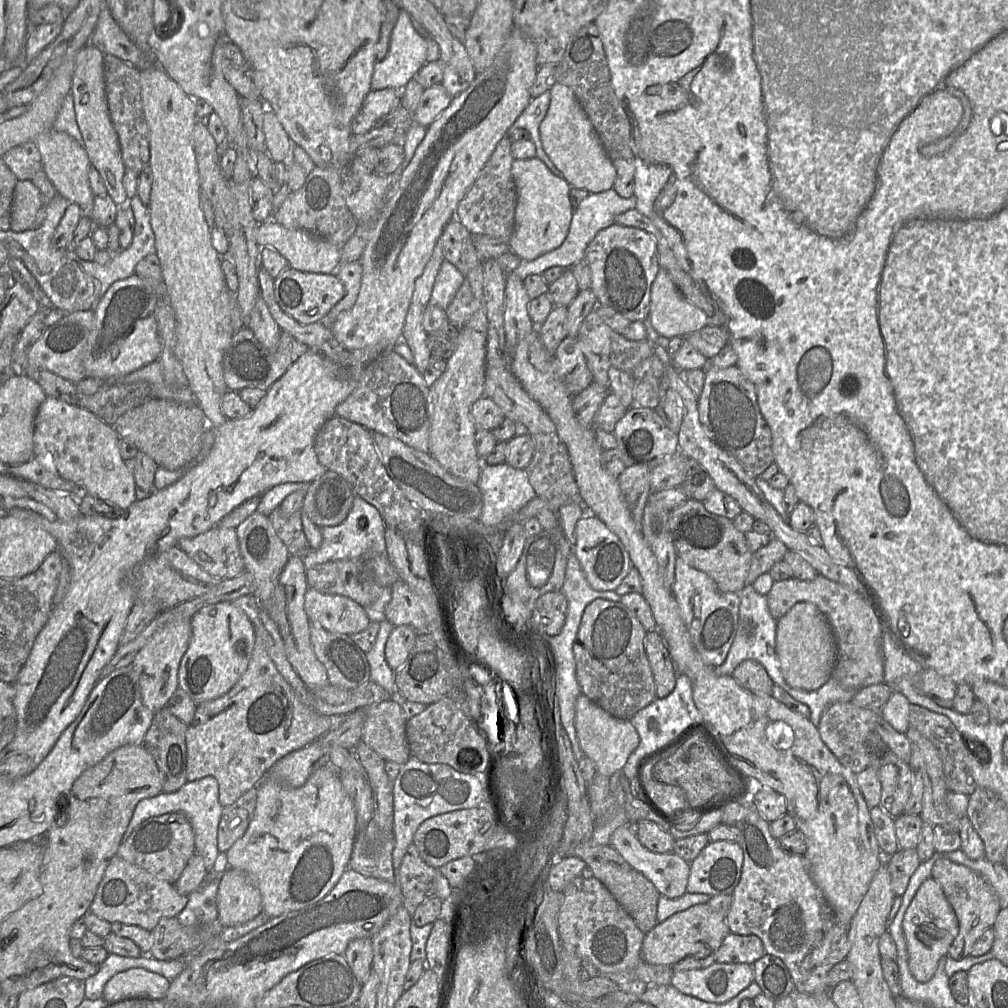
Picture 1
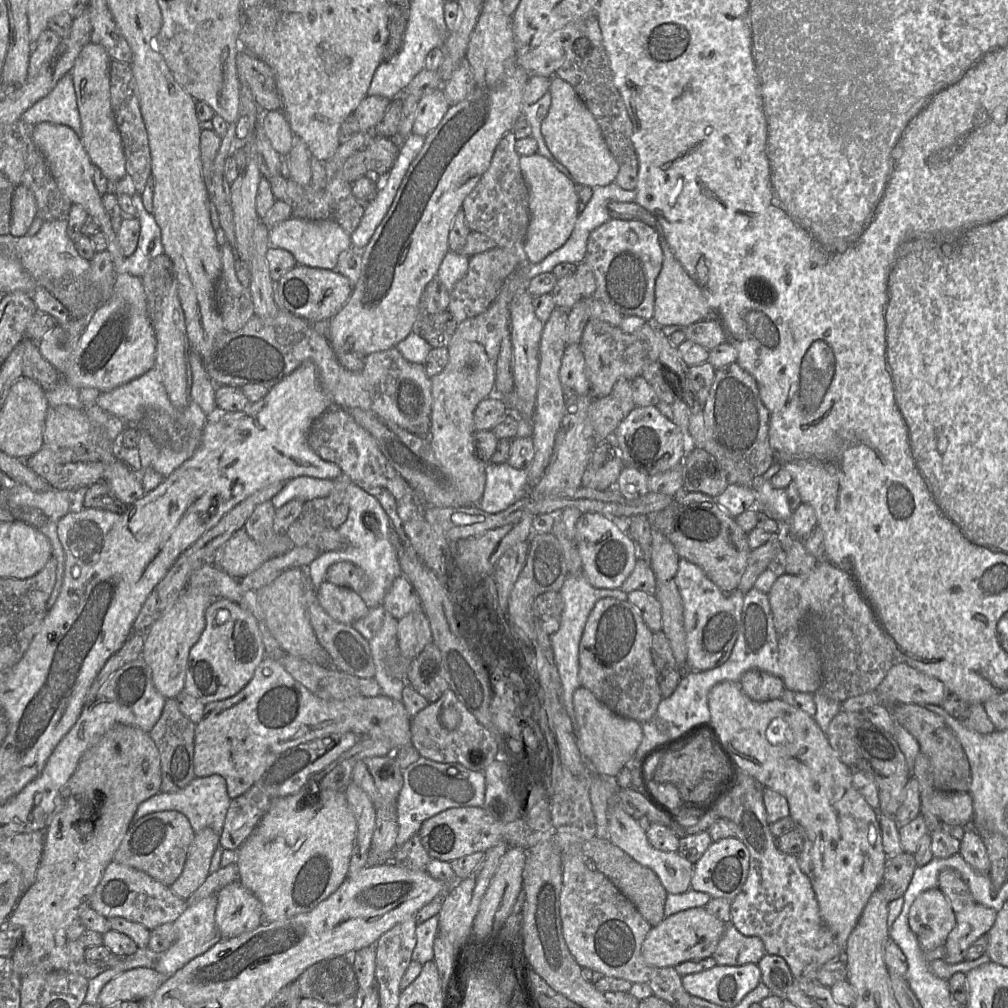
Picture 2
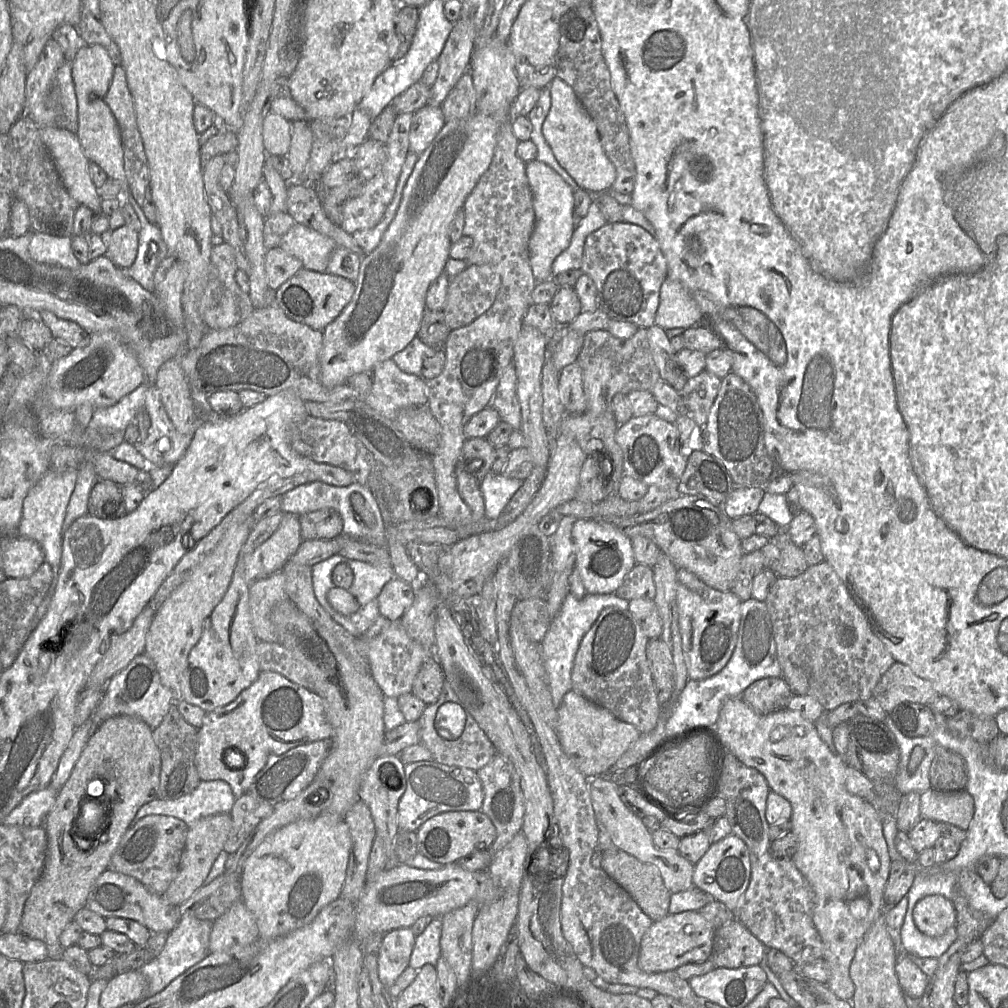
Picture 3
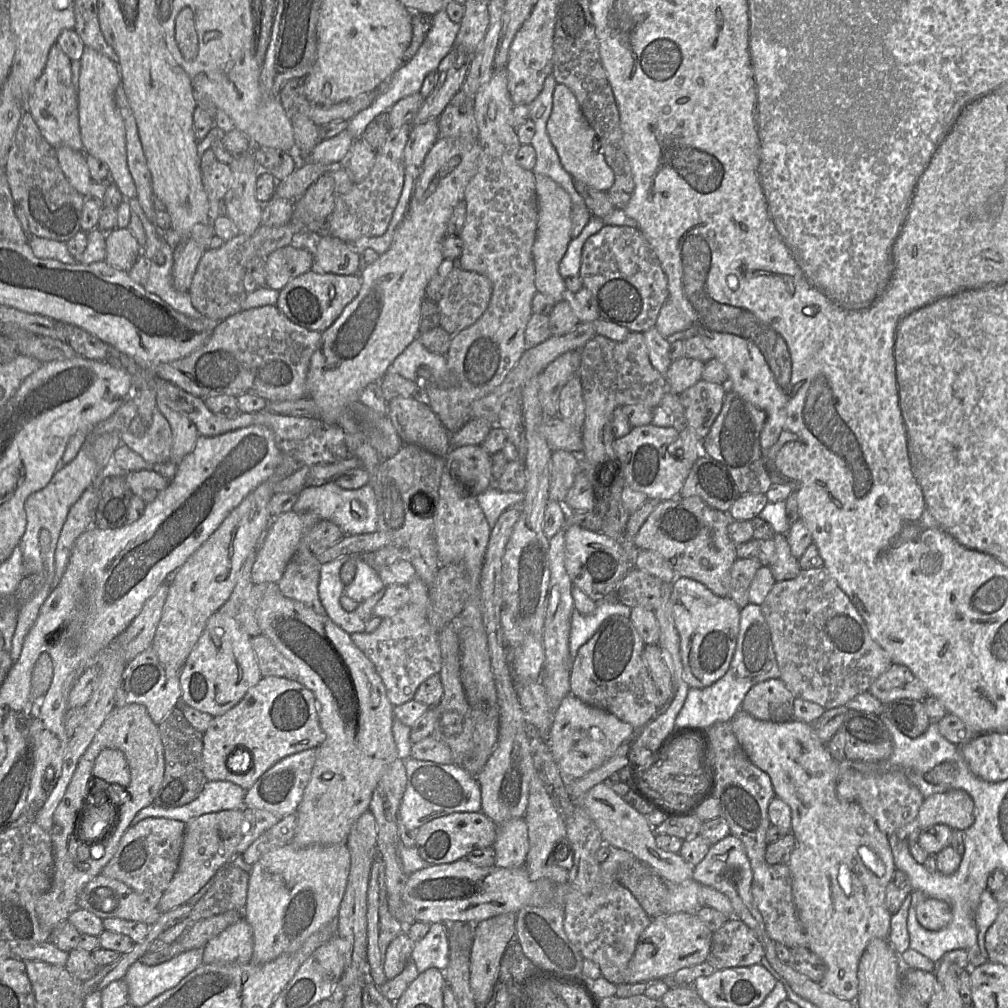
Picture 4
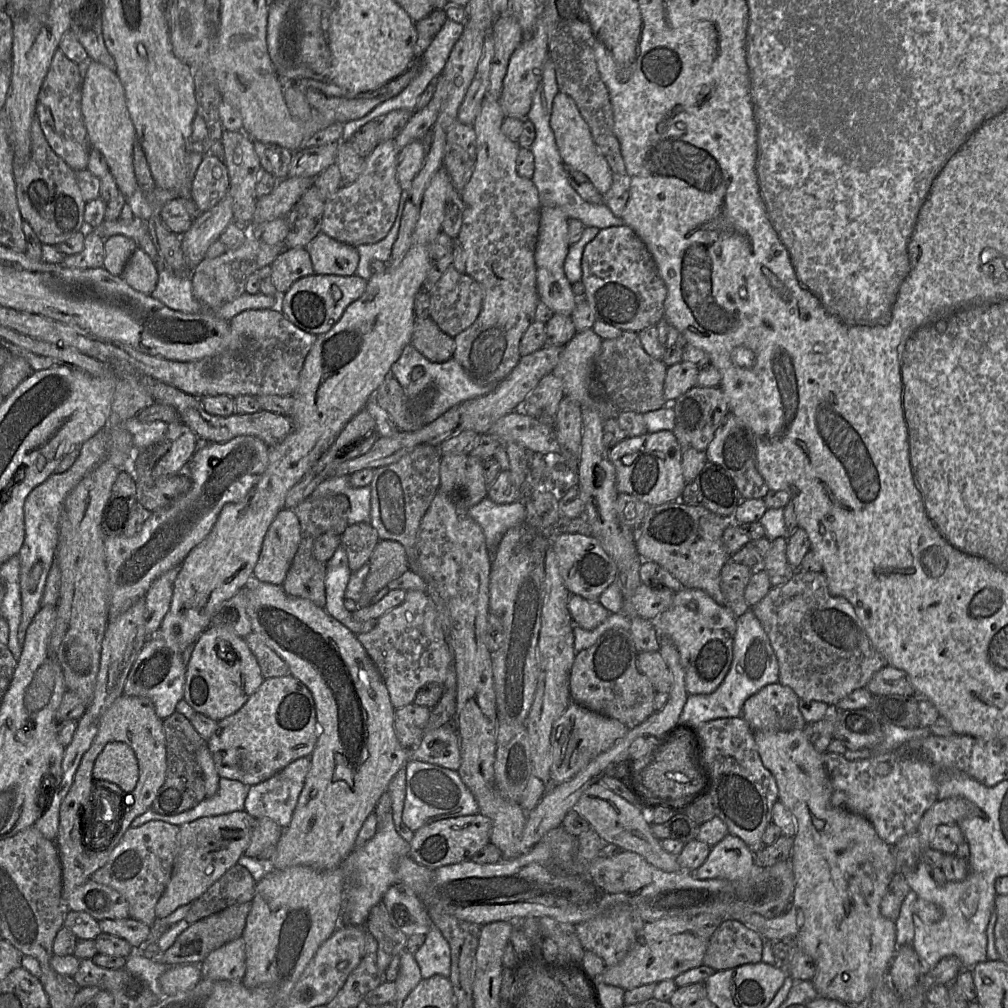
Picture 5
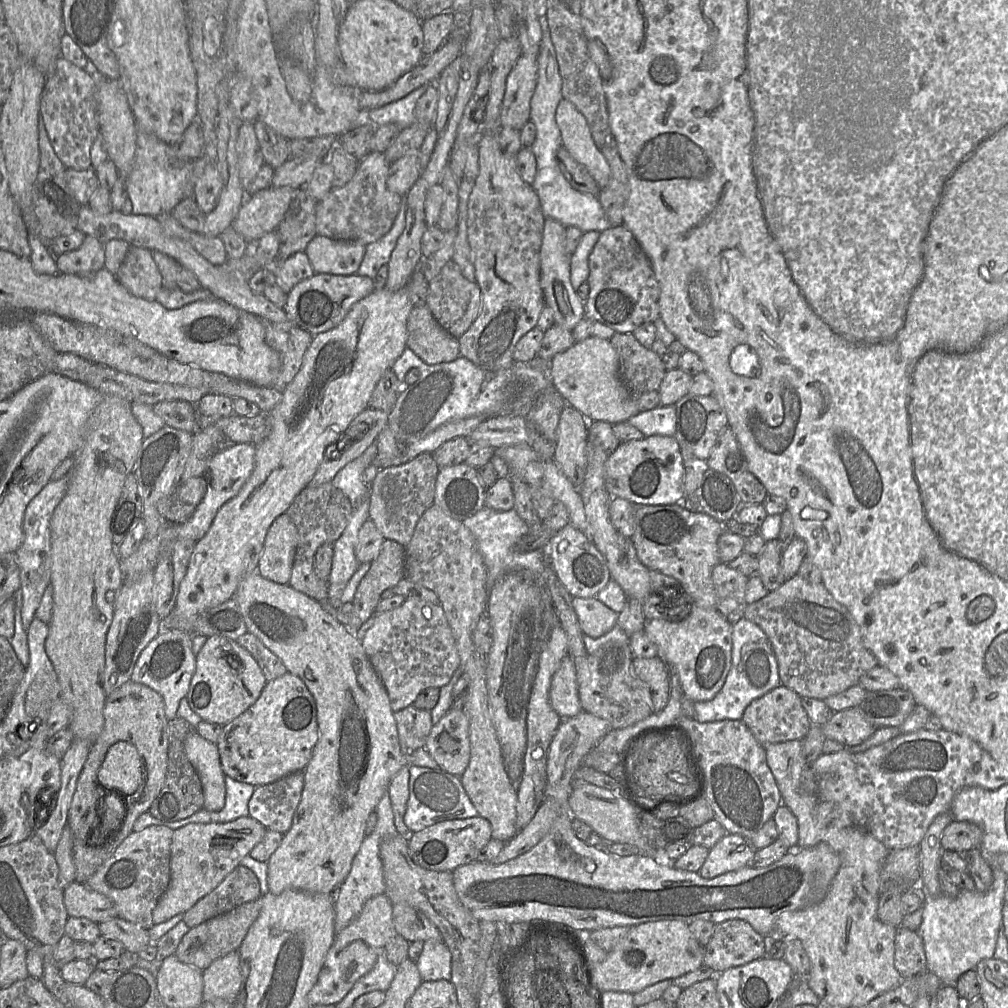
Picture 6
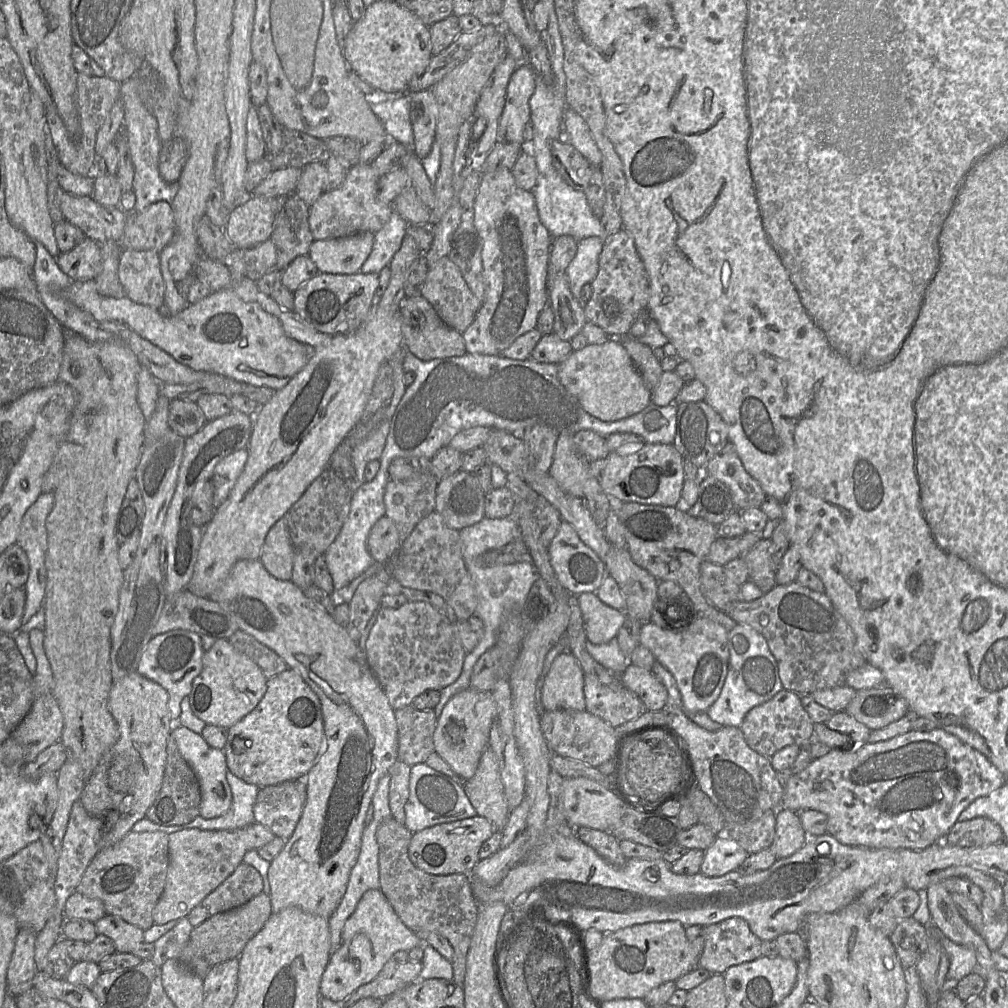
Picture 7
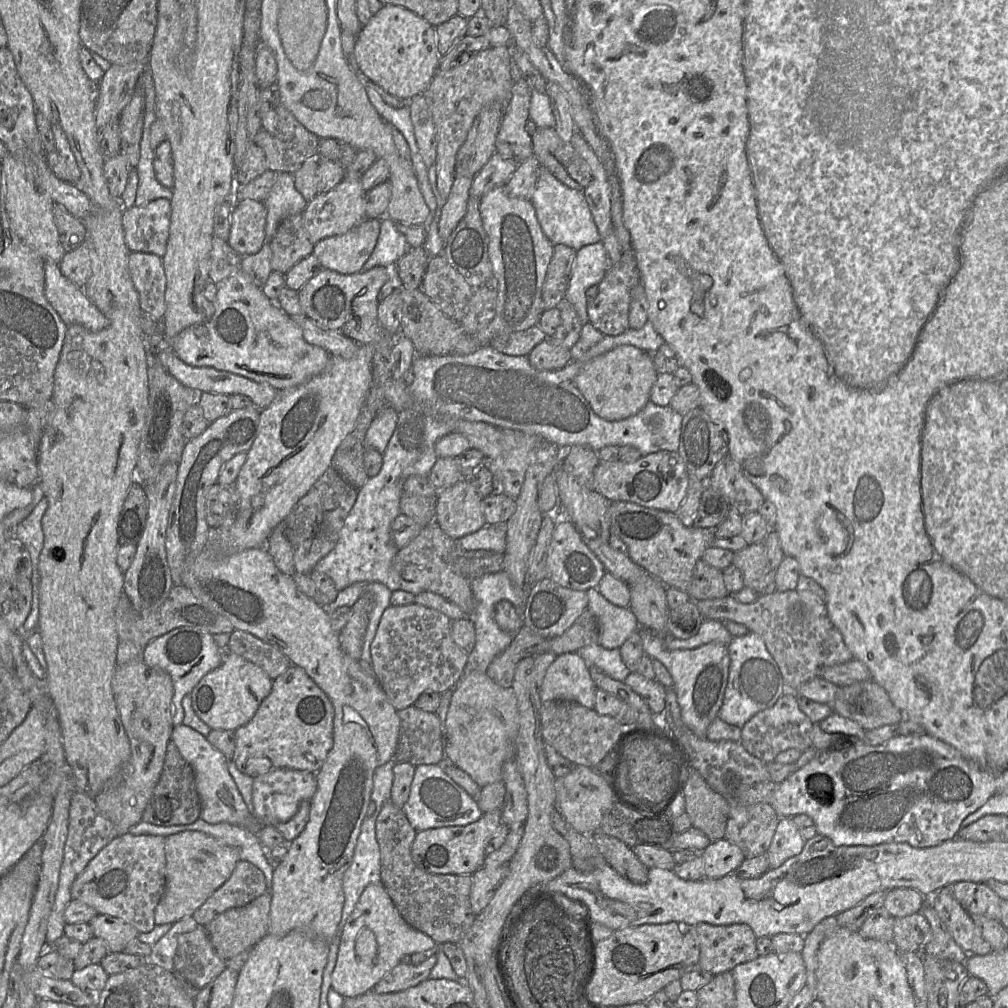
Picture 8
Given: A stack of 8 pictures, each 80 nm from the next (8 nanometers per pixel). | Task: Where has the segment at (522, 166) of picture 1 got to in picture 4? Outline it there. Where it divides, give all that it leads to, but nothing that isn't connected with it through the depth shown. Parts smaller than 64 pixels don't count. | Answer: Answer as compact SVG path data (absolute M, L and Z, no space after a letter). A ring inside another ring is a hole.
M535 175L538 202L538 222L536 238L532 247L535 267L535 286L538 292L559 302L568 297L565 279L559 272L559 264L565 255L572 239L571 212L573 203L570 195L548 176Z

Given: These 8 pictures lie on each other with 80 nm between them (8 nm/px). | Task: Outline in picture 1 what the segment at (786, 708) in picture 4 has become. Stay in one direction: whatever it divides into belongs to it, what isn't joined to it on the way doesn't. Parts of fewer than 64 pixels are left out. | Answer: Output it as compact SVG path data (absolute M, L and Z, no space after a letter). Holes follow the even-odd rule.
M744 660L734 669L732 676L741 687L753 694L771 696L774 682L760 662Z

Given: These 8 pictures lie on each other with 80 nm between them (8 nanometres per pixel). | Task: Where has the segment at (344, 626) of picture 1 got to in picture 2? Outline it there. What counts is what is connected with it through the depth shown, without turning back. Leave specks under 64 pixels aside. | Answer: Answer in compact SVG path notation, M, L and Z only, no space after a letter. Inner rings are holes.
M326 581L316 591L316 597L331 618L346 625L364 617L369 610L357 593Z

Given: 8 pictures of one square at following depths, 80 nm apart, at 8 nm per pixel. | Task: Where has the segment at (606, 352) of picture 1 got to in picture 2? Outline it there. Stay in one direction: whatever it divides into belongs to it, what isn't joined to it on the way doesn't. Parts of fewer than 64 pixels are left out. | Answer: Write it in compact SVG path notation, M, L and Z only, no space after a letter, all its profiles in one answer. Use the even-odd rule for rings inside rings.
M589 319L578 345L584 356L591 395L594 398L610 396L618 379L625 378L633 381L641 376L646 365L657 362L659 359L659 345L653 322L646 322L635 333L626 334L619 327Z

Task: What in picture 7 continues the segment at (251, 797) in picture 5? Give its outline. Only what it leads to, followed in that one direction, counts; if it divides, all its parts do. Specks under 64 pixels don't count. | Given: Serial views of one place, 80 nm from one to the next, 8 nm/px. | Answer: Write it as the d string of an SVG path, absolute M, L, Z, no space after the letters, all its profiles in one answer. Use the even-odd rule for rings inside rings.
M305 779L260 787L253 808L255 822L288 840L301 818L306 798Z

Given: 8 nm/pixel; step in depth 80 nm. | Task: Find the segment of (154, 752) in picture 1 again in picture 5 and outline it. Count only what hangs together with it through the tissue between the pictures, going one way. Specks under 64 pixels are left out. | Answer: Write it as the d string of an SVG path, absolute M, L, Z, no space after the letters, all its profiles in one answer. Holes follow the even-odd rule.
M177 711L163 720L163 729L166 739L166 780L153 801L152 809L158 814L173 816L194 808L206 798L204 776L196 758L205 740L191 722Z

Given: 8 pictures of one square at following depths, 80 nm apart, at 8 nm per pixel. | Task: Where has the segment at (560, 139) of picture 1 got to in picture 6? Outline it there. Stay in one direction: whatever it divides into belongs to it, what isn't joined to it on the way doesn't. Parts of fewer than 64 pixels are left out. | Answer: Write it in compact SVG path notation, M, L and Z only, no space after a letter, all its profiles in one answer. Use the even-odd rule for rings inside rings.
M563 98L557 106L555 120L561 132L562 146L578 163L585 166L600 189L605 188L610 181L611 170L604 155L596 147L586 118Z

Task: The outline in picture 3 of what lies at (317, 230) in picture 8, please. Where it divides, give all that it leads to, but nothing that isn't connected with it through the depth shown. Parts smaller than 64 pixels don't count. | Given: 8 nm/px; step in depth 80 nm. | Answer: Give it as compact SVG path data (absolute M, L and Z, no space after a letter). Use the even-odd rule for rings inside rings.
M414 113L398 114L389 137L385 143L387 158L381 170L364 183L362 192L353 198L348 198L341 206L342 221L340 227L352 235L357 231L374 228L383 218L384 213L393 199L399 175L407 153L409 152L409 134Z

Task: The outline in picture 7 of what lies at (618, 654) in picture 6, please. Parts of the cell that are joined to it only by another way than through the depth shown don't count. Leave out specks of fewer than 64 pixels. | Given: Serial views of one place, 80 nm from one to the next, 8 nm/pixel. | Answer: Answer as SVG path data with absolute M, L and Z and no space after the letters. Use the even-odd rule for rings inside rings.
M585 674L583 690L586 711L614 728L638 718L646 711L641 699L622 683L619 687L609 687L596 676Z

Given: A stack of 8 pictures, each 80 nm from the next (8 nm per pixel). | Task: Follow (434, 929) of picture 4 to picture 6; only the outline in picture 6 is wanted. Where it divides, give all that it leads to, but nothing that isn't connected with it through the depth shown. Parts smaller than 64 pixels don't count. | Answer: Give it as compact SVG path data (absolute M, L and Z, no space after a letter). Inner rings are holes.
M425 941L416 964L422 981L451 979L451 952L444 941Z

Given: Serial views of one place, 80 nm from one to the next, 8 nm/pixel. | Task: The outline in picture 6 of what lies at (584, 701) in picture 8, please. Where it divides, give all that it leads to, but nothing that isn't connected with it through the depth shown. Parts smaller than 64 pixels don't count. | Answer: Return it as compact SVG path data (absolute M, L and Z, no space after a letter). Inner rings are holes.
M571 655L562 660L560 667L554 673L549 699L552 708L561 718L575 716L583 710L578 694L576 667Z

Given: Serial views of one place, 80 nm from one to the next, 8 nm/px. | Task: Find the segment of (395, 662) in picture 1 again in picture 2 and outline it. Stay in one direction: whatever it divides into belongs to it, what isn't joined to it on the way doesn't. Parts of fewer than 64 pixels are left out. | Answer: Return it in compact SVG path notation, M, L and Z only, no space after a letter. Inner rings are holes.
M416 611L407 614L397 623L397 645L403 657L415 658L432 643L429 620L425 613Z

